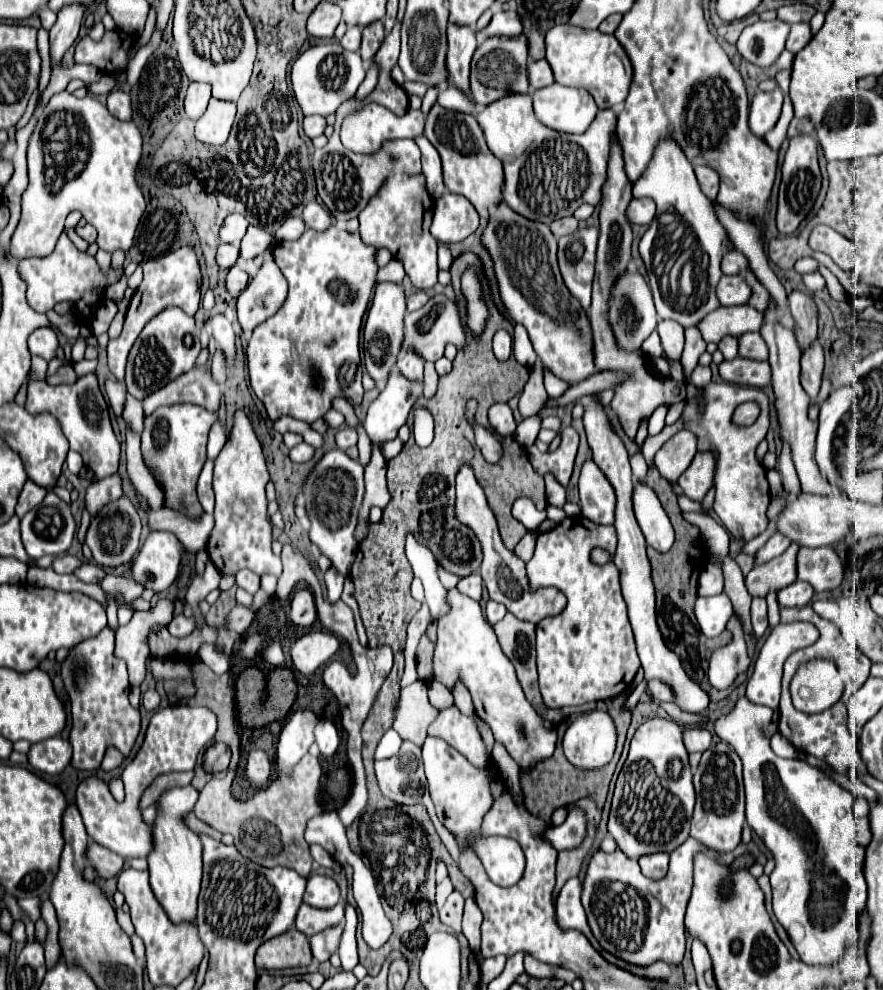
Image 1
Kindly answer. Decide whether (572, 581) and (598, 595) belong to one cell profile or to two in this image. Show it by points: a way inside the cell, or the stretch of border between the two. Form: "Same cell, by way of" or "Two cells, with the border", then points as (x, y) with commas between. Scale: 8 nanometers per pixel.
Same cell, by way of (587, 593)

